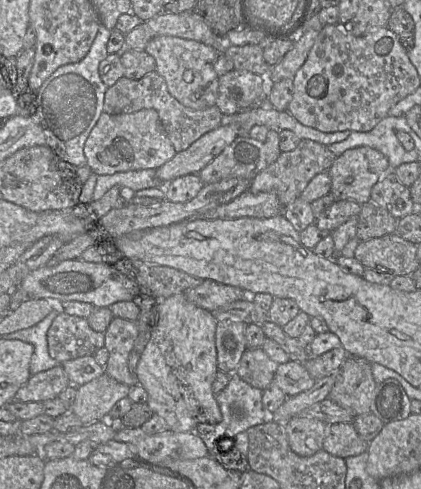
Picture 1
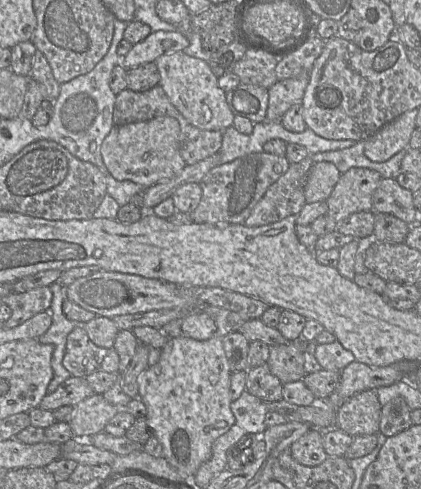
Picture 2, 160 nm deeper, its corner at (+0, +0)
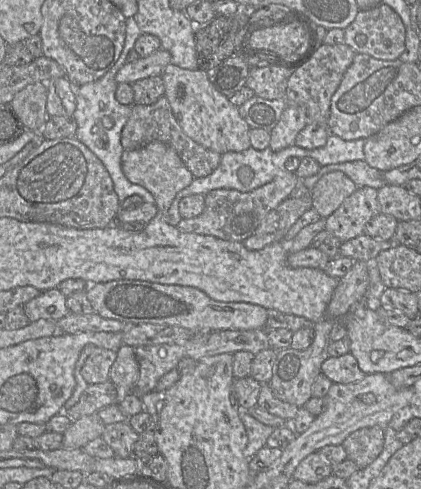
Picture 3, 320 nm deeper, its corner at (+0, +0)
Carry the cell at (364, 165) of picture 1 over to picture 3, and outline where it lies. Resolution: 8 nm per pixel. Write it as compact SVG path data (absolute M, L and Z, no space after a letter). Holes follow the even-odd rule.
M358 187L325 219L325 230L343 243L363 235L365 225L378 214L377 189Z

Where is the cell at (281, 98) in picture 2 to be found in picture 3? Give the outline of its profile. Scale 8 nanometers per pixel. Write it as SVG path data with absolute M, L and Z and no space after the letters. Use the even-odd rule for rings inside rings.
M288 104L277 125L269 132L272 151L279 152L295 145L299 132L307 125L305 108Z

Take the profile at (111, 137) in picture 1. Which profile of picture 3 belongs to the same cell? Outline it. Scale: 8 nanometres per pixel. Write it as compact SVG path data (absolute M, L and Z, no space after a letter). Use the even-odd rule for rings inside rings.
M158 141L135 150L124 150L121 166L124 175L131 183L144 187L153 195L158 211L162 213L168 211L177 193L188 187L194 179L176 151Z

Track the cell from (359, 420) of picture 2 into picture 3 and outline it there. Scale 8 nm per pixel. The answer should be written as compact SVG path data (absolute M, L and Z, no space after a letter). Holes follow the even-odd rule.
M371 426L352 432L343 442L347 458L354 461L359 469L370 465L384 447L384 427Z

